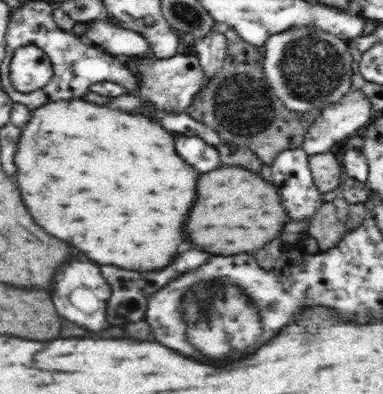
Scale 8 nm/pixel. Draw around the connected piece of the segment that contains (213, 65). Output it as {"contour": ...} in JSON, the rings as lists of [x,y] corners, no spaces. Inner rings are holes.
{"contour":[[[213,20],[211,30],[207,35],[196,39],[195,51],[197,57],[201,61],[201,68],[205,69],[205,85],[209,78],[212,78],[216,71],[220,69],[227,55],[228,39],[230,33],[224,25],[218,24],[217,20]]]}

